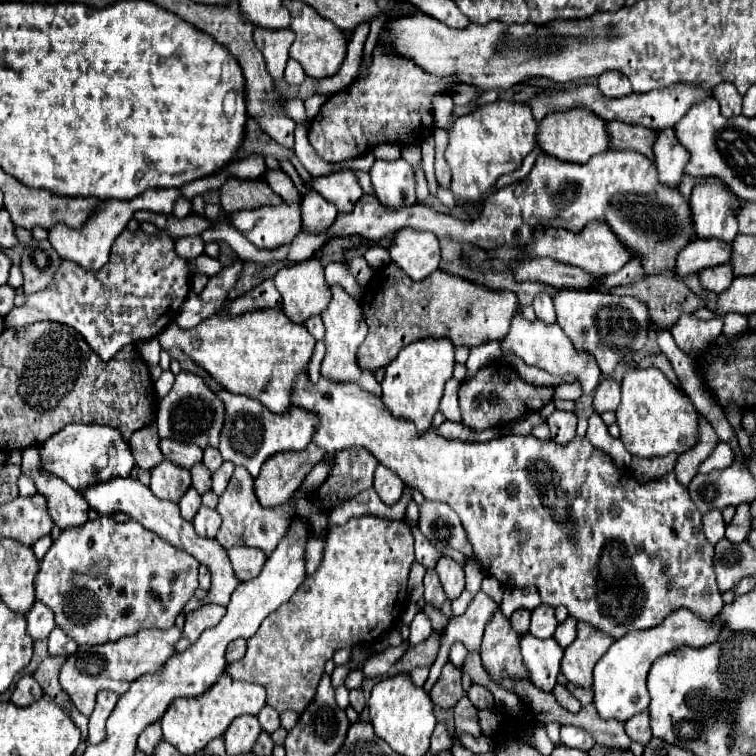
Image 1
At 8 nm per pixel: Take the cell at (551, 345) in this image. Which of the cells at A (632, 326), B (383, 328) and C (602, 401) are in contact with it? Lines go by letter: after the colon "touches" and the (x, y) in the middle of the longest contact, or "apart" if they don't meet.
A: touches (578, 350)
B: touches (510, 324)
C: touches (598, 384)

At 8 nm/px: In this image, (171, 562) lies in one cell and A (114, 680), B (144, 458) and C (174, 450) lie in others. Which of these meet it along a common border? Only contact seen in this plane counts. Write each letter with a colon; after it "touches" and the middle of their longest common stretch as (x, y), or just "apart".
A: touches (126, 635)
B: apart
C: apart

